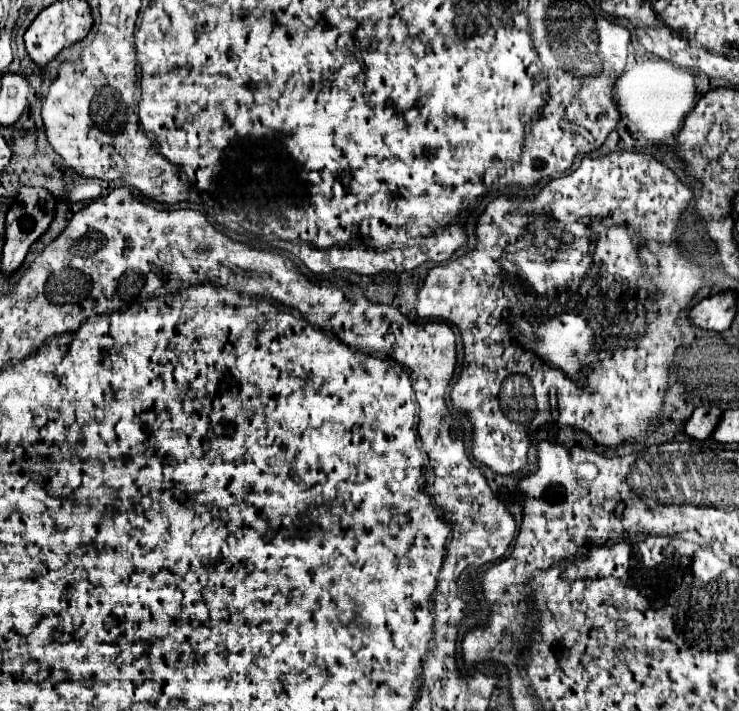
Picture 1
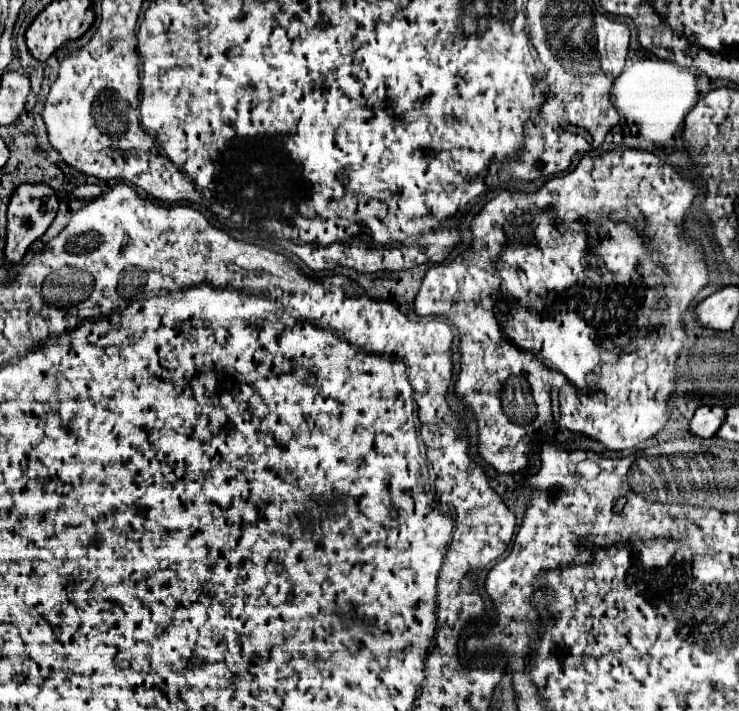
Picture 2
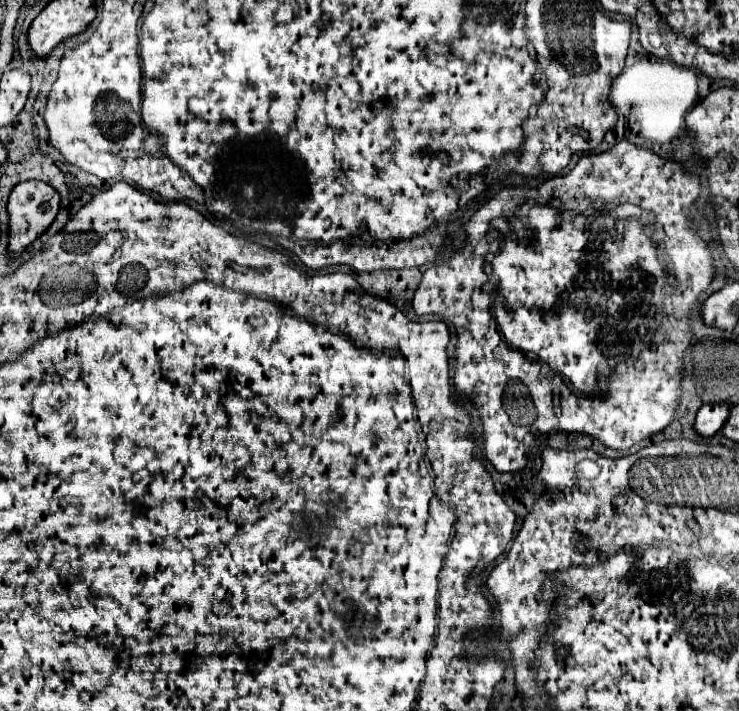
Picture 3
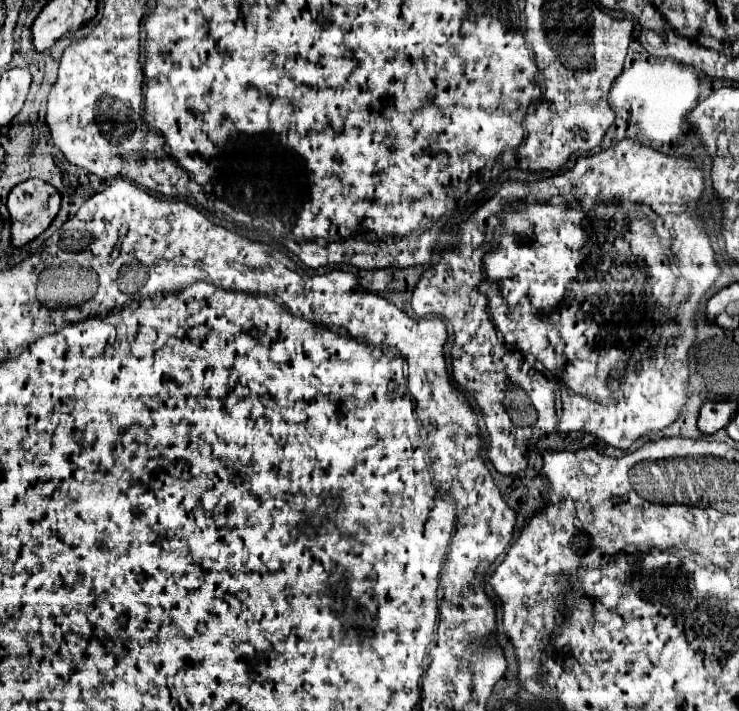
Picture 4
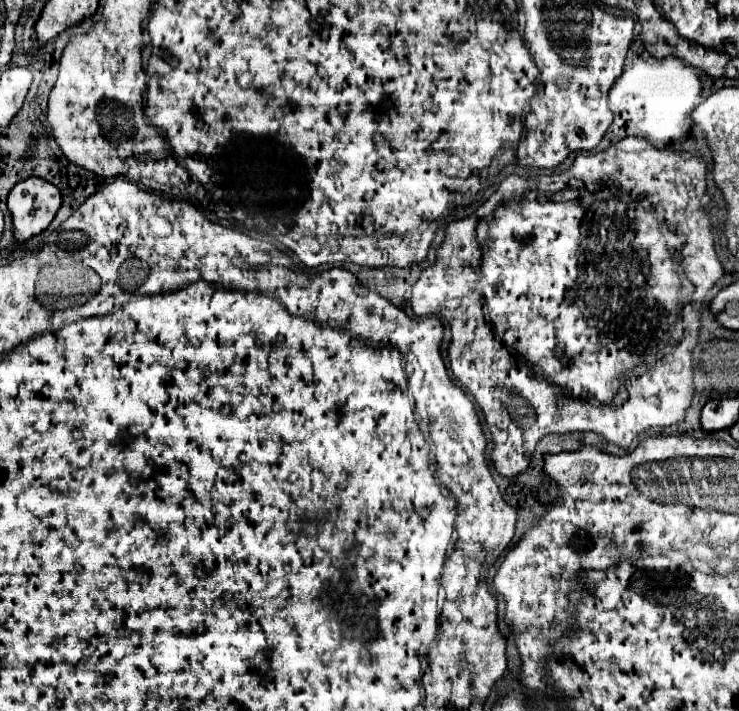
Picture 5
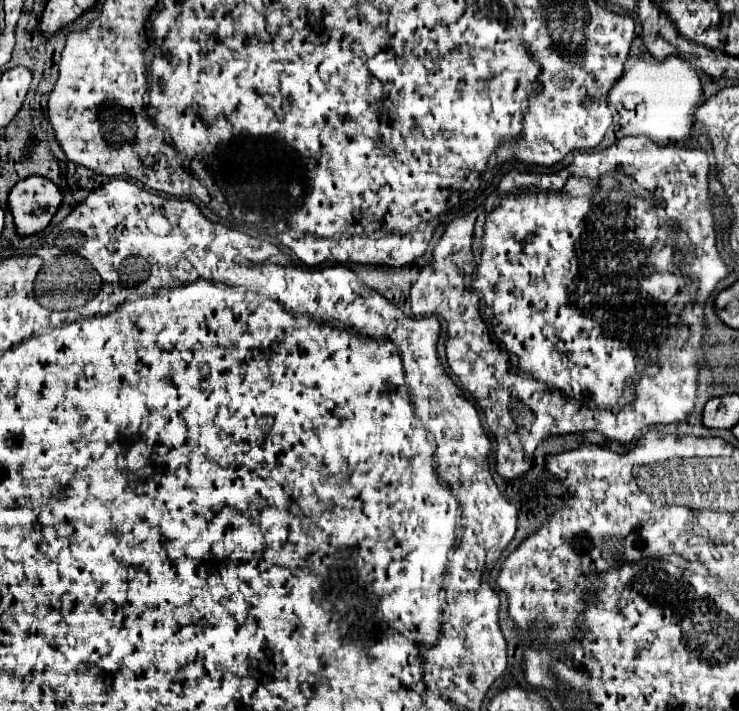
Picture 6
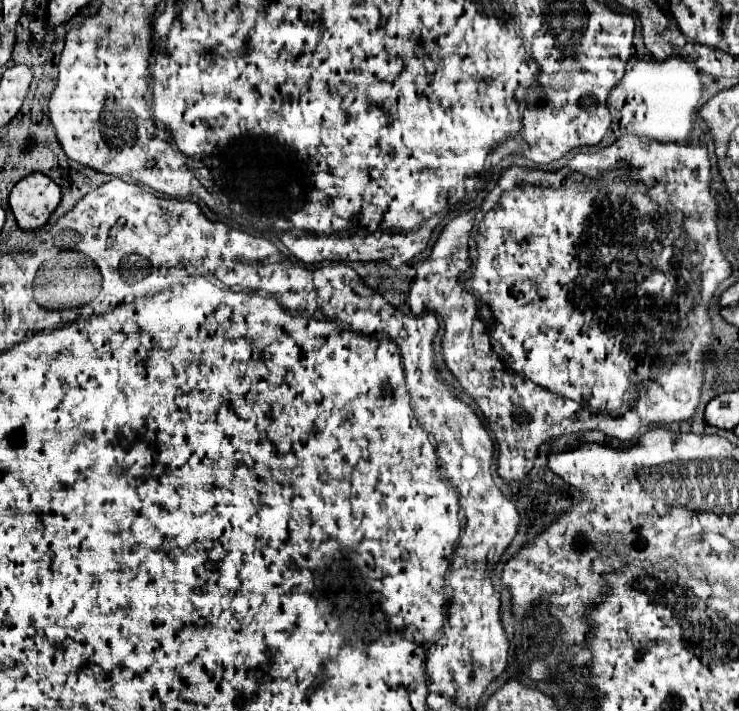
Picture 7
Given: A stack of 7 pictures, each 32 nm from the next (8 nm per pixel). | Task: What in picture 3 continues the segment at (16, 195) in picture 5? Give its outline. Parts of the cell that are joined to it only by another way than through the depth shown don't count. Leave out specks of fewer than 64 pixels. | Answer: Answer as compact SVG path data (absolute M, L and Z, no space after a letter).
M28 180L18 184L8 200L8 252L10 256L18 256L34 242L40 234L48 230L48 226L54 222L60 208L60 196L58 192L40 180Z

